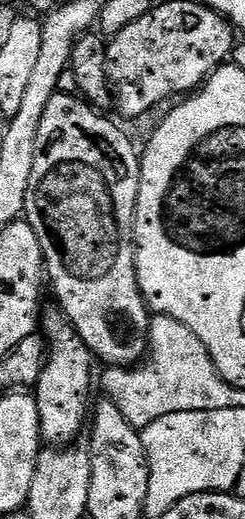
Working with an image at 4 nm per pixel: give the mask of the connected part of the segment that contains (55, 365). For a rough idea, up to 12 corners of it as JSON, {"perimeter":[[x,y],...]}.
{"perimeter":[[59,310],[34,385],[40,439],[68,446],[85,425],[94,357]]}

